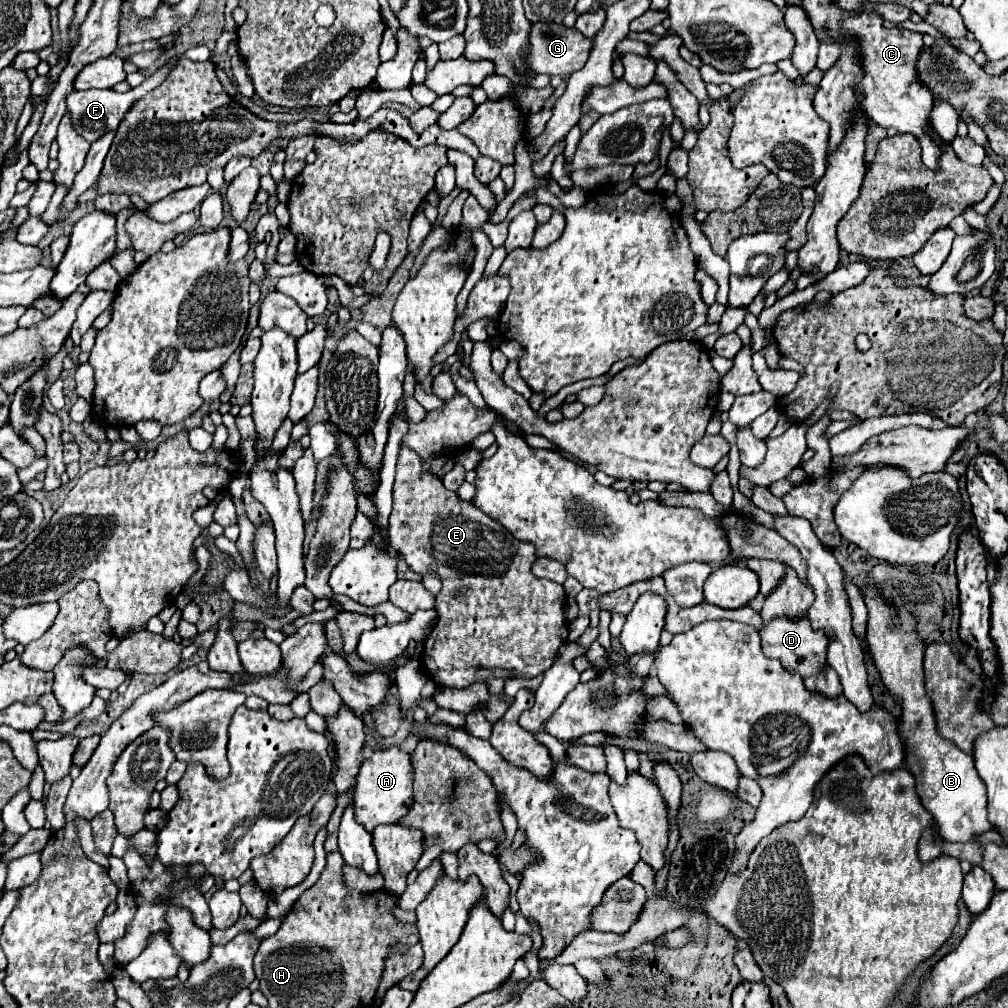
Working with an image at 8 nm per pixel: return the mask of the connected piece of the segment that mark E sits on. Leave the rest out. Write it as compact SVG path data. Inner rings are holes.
M400 448L398 454L388 544L404 556L406 564L416 574L438 574L442 580L442 590L436 596L434 606L438 618L432 632L424 640L422 652L422 662L436 684L466 688L474 682L474 672L478 666L508 668L522 678L534 678L552 666L556 648L560 648L568 636L568 626L564 622L564 588L552 580L536 578L532 574L536 548L514 538L502 524L492 520L472 502L460 500L458 494L448 490L436 474L424 472L422 458L410 448Z

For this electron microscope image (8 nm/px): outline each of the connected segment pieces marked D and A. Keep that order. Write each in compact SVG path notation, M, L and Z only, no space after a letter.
M772 618L768 622L762 622L760 628L760 638L762 638L762 652L764 656L772 656L778 658L782 664L788 664L788 668L796 668L802 676L812 676L818 674L824 664L826 664L826 636L824 632L816 632L810 628L808 620L802 618Z
M398 746L378 750L366 758L356 776L354 788L354 818L368 832L380 824L396 824L412 804L412 764L410 756Z

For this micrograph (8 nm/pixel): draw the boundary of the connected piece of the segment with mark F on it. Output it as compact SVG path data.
M166 66L158 68L154 72L154 76L150 76L148 80L144 80L146 84L140 84L124 94L118 94L114 90L96 90L96 88L90 88L90 90L78 90L78 92L72 92L68 96L68 110L72 114L72 124L76 128L76 132L80 132L80 136L84 136L88 142L96 142L100 136L108 134L108 132L114 132L124 116L124 112L134 104L136 98L144 96L146 92L150 92L152 88L156 88L156 84L160 84L166 76Z

